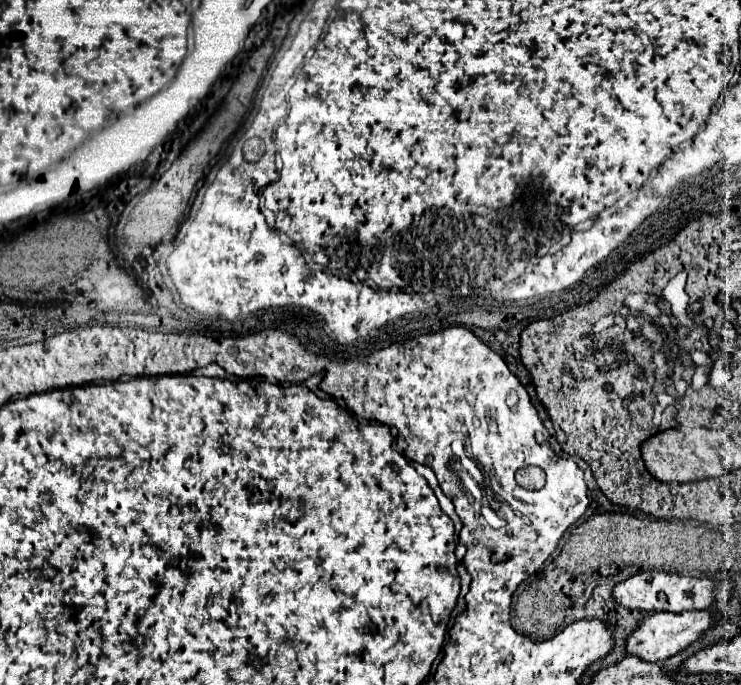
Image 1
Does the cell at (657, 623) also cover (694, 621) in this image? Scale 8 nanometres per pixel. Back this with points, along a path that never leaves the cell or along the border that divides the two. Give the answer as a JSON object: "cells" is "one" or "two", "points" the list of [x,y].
{"cells":"one","points":[[675,623]]}

